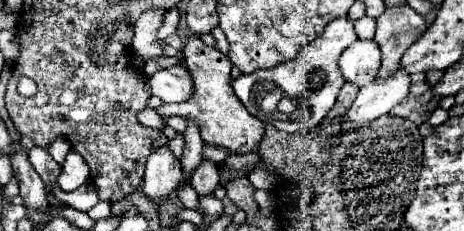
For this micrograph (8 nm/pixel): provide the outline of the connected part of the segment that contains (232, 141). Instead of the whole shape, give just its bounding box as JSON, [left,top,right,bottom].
[156,34,264,154]

